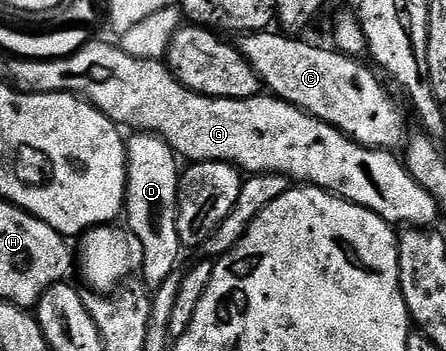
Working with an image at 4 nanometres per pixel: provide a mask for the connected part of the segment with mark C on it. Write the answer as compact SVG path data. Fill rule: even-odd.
M278 30L265 32L248 32L239 35L236 40L238 53L252 66L259 81L266 84L271 93L279 100L287 100L292 106L304 110L310 116L328 122L338 128L346 136L351 136L358 144L366 148L384 148L398 150L403 147L402 116L394 105L392 97L386 93L384 85L378 81L379 73L373 67L365 68L361 59L347 56L345 52L330 48L317 48L314 44L305 44L302 38L295 38L290 34L283 34Z

